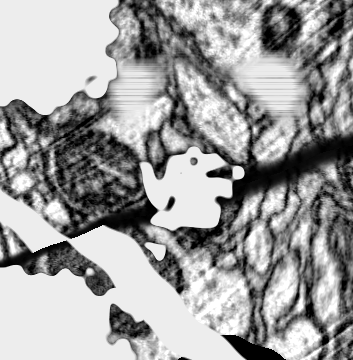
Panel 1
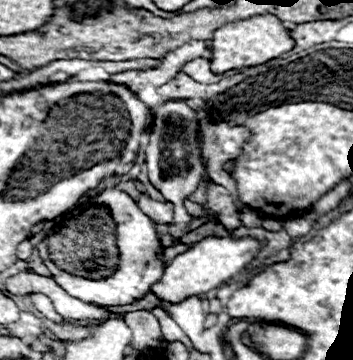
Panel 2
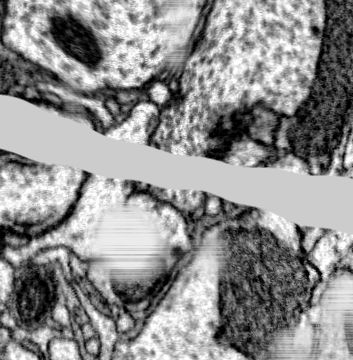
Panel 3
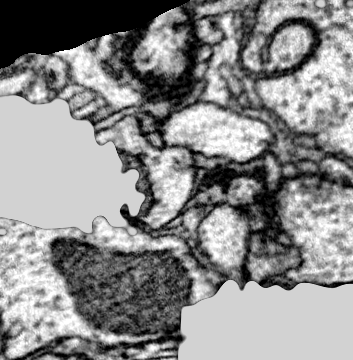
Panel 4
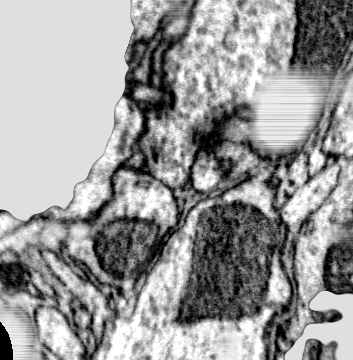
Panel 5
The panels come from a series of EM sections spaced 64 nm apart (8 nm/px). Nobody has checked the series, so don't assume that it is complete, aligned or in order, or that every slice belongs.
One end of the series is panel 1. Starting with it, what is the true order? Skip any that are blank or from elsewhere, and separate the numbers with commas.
1, 2, 4, 5, 3

